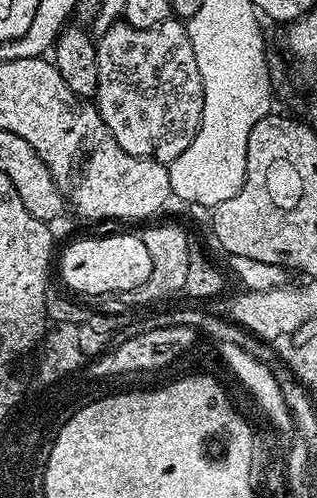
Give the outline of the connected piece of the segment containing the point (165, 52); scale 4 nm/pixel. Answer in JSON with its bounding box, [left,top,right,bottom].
[93,17,203,165]

